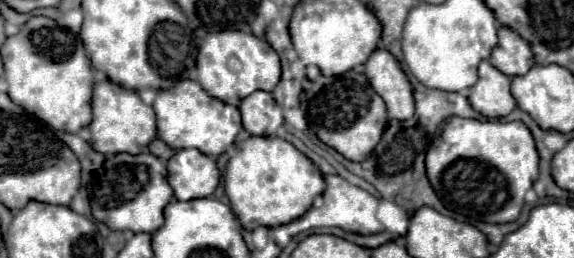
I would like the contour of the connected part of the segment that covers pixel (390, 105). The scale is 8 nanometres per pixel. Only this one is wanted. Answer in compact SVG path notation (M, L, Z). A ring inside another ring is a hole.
M376 49L366 61L364 75L368 77L372 89L384 97L390 119L410 119L414 115L412 85L400 63L386 49Z

